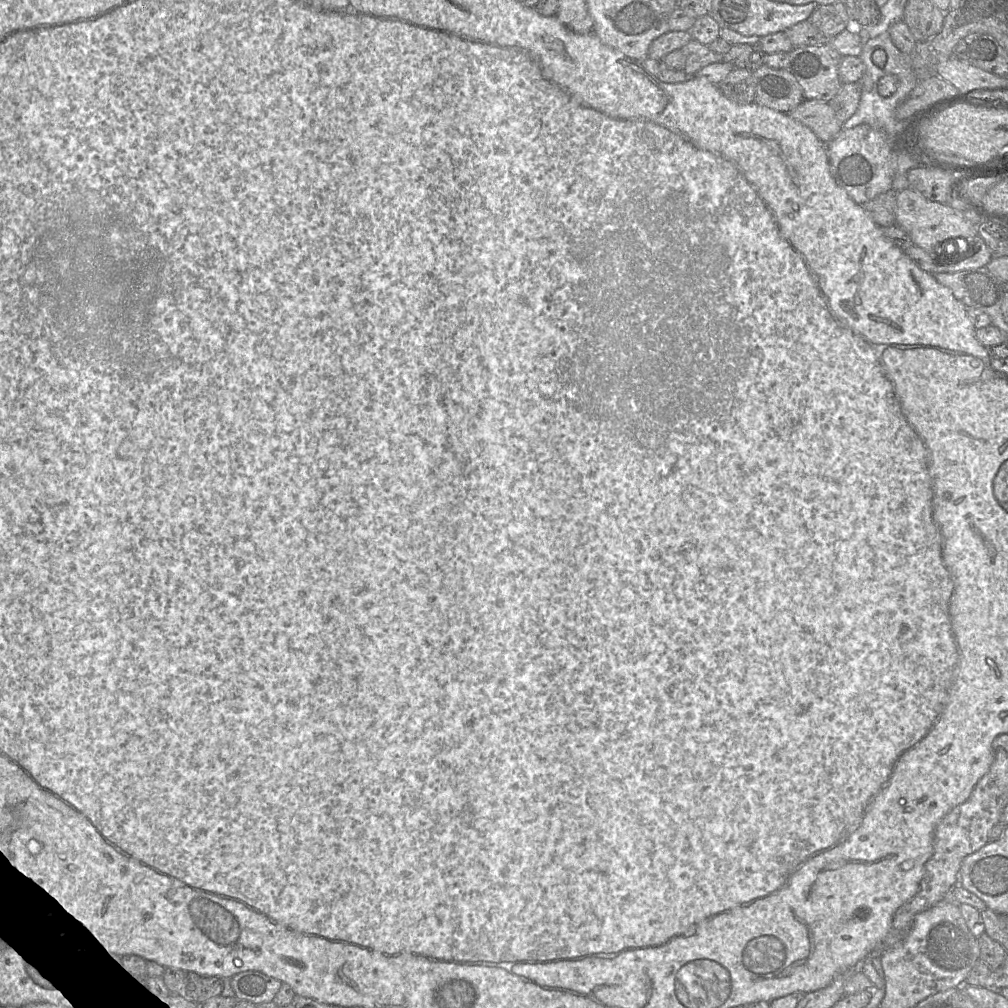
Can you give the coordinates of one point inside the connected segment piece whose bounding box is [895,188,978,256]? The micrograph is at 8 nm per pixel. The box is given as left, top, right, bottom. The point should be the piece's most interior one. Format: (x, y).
(930, 224)

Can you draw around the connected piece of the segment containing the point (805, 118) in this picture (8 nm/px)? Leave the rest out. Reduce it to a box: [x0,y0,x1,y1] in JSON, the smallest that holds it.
[789,100,842,144]

